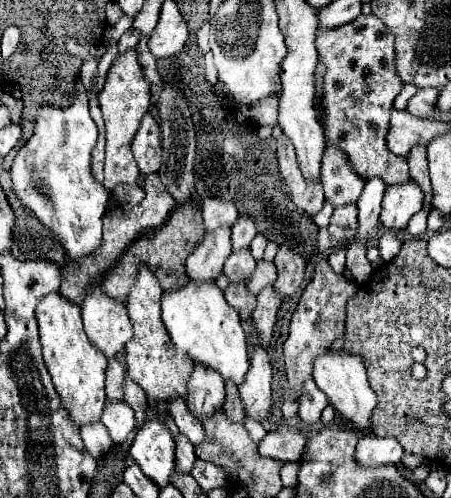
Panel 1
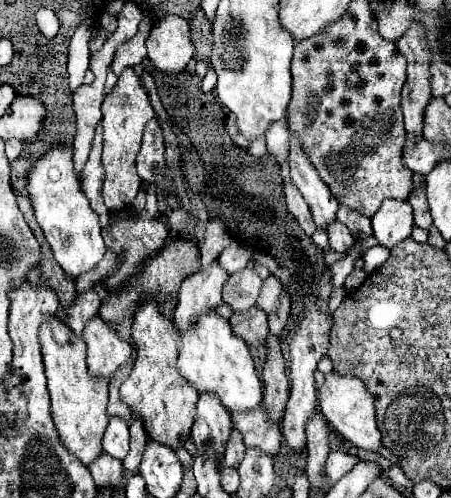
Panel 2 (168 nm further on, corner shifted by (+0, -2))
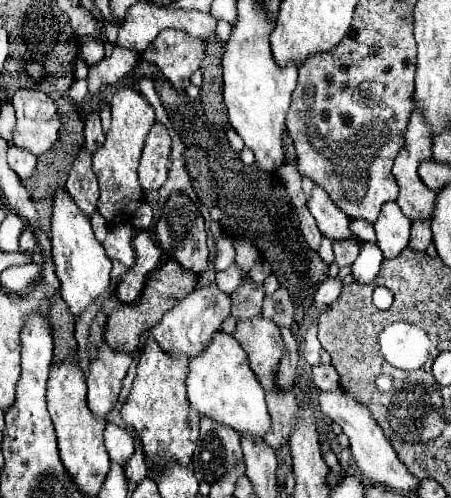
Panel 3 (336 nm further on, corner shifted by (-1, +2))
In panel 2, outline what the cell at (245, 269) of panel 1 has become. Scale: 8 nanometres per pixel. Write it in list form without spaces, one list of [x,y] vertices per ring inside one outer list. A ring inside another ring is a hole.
[[[243,268],[229,276],[229,280],[223,286],[223,300],[235,310],[243,312],[249,310],[259,294],[261,278],[253,268]]]

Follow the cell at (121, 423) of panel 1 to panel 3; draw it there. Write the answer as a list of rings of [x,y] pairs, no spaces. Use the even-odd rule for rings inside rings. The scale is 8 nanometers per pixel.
[[[112,422],[106,424],[104,444],[106,444],[106,452],[108,452],[110,460],[120,466],[126,466],[126,462],[134,454],[134,440],[132,440],[130,432]]]

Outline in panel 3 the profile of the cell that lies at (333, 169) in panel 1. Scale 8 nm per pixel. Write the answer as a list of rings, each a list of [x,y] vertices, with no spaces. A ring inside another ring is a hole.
[[[352,220],[352,230],[354,230],[354,234],[358,234],[364,242],[374,242],[374,240],[376,240],[376,234],[374,234],[374,228],[372,228],[370,222]]]

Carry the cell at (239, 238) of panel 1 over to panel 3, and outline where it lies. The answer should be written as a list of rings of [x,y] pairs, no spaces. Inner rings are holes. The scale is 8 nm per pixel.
[[[232,264],[228,270],[218,272],[216,274],[216,286],[224,292],[224,294],[232,294],[242,282],[242,272],[236,264]]]

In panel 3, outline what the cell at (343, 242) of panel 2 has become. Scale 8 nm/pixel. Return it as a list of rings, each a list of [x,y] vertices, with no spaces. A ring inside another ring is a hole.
[[[334,242],[334,254],[336,254],[334,262],[340,268],[354,264],[358,252],[360,252],[360,246],[354,246],[354,242]]]

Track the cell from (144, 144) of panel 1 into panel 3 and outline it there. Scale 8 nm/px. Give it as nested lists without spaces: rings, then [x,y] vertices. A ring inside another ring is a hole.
[[[154,124],[146,138],[138,166],[138,180],[144,192],[162,188],[168,176],[168,164],[170,164],[170,134],[166,126]]]

